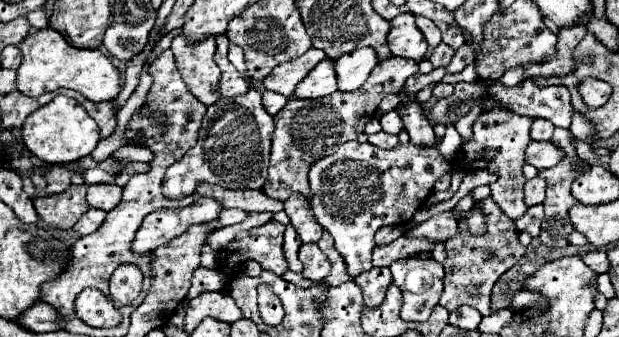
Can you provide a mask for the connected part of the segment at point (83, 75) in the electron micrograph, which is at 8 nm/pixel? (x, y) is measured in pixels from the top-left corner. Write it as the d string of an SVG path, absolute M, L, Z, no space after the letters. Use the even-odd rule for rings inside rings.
M54 28L32 32L20 46L22 64L18 68L18 90L26 96L38 98L42 92L54 92L58 88L72 88L84 94L92 102L114 100L120 94L120 74L100 50L78 50L70 46Z

